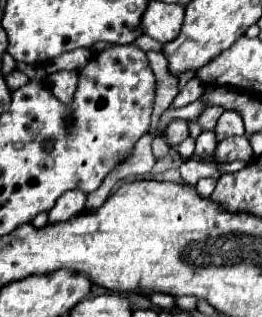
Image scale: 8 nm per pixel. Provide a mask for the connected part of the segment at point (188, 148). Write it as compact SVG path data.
M188 137L184 143L180 143L179 145L173 145L167 142L167 145L178 151L178 155L182 157L182 159L190 159L192 155L194 155L194 145L196 145L196 139L192 139L192 137Z

